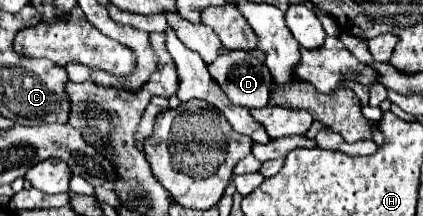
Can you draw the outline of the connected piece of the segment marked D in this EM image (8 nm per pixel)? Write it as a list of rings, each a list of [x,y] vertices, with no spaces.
[[[244,52],[218,56],[212,64],[208,64],[208,72],[238,106],[264,108],[270,100],[272,76],[268,68],[258,64],[258,60],[250,60]]]

